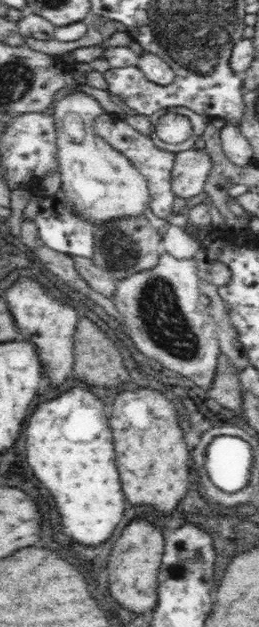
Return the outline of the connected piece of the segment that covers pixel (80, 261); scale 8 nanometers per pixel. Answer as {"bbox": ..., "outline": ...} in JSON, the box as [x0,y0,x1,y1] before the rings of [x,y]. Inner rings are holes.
{"bbox":[71,256,118,298],"outline":[[[71,256],[74,267],[80,277],[95,291],[107,298],[111,298],[116,291],[118,280],[113,278],[109,272],[95,264],[91,258]]]}

